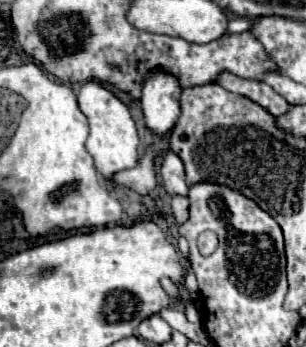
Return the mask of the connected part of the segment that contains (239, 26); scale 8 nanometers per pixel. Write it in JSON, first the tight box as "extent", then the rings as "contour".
{"extent":[226,18,250,34],"contour":[[[232,18],[228,28],[226,28],[226,34],[240,34],[240,32],[246,32],[250,28],[250,20],[246,18]]]}

